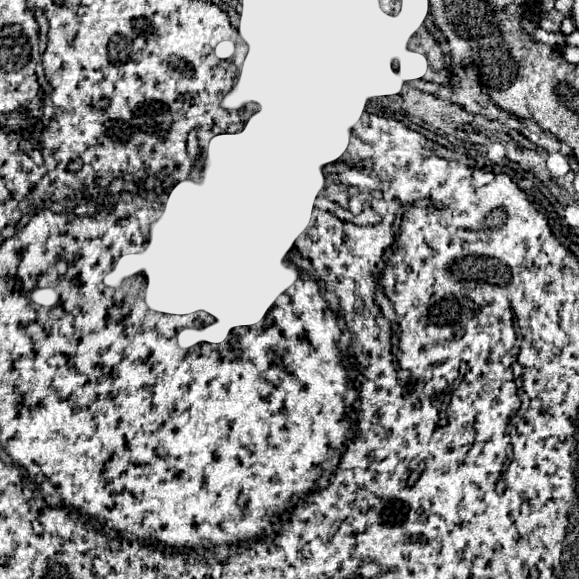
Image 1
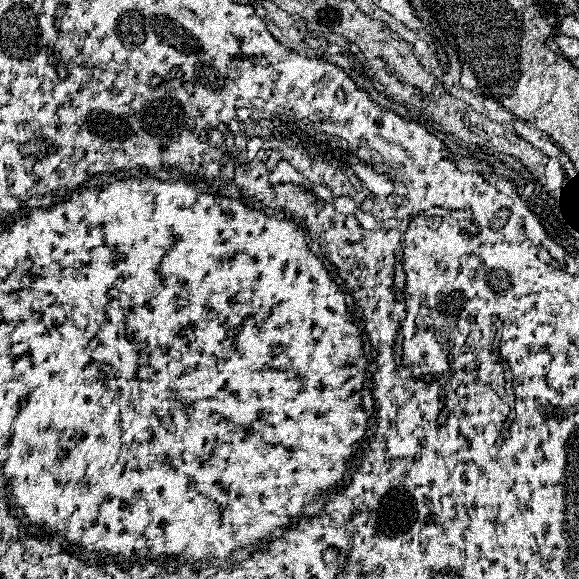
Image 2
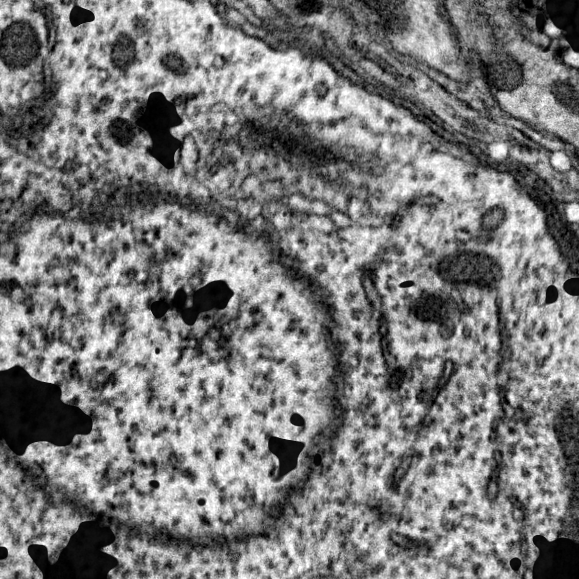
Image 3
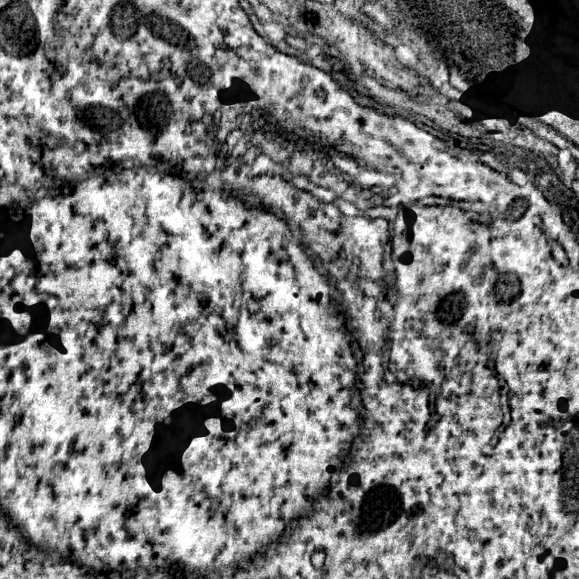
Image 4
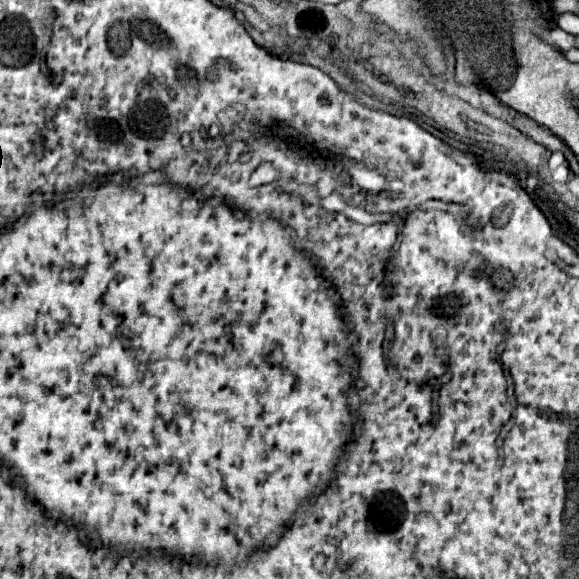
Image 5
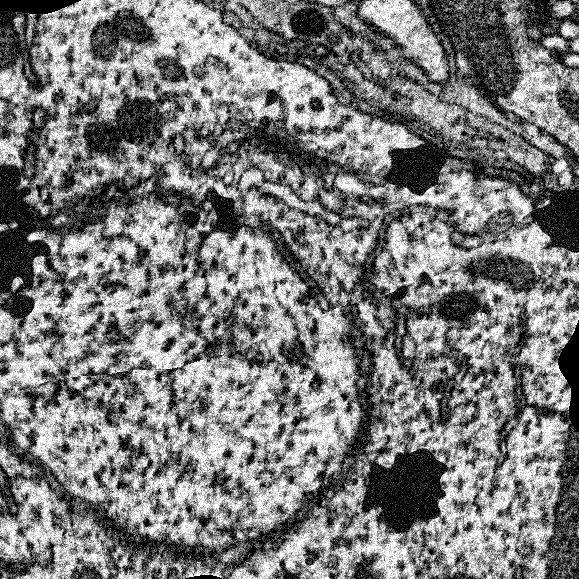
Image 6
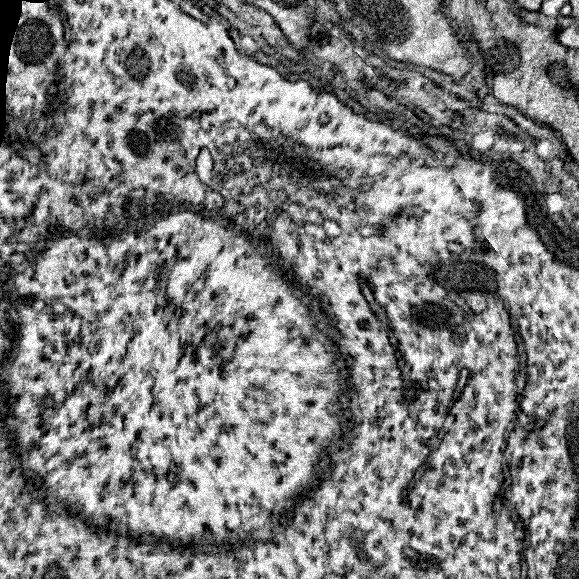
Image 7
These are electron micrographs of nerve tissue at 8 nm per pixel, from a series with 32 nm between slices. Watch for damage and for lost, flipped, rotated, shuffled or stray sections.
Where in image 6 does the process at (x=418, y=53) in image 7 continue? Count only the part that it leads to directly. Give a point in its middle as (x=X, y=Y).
(x=397, y=15)

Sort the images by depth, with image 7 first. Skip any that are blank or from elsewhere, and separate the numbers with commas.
7, 3, 1, 6, 5, 2, 4

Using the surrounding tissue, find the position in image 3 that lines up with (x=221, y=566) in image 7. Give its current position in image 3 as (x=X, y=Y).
(x=216, y=558)

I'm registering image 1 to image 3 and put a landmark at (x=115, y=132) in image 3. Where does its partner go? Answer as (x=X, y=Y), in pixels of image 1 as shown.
(x=117, y=132)

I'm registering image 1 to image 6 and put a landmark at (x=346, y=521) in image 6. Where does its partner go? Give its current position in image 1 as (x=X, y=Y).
(x=334, y=525)

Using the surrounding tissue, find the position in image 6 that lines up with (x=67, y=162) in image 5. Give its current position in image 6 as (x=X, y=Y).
(x=61, y=174)

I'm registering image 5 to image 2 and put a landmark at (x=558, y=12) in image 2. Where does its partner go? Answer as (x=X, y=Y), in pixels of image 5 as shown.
(x=555, y=6)

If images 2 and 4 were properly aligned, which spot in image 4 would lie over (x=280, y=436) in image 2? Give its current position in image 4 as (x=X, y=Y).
(x=277, y=434)

